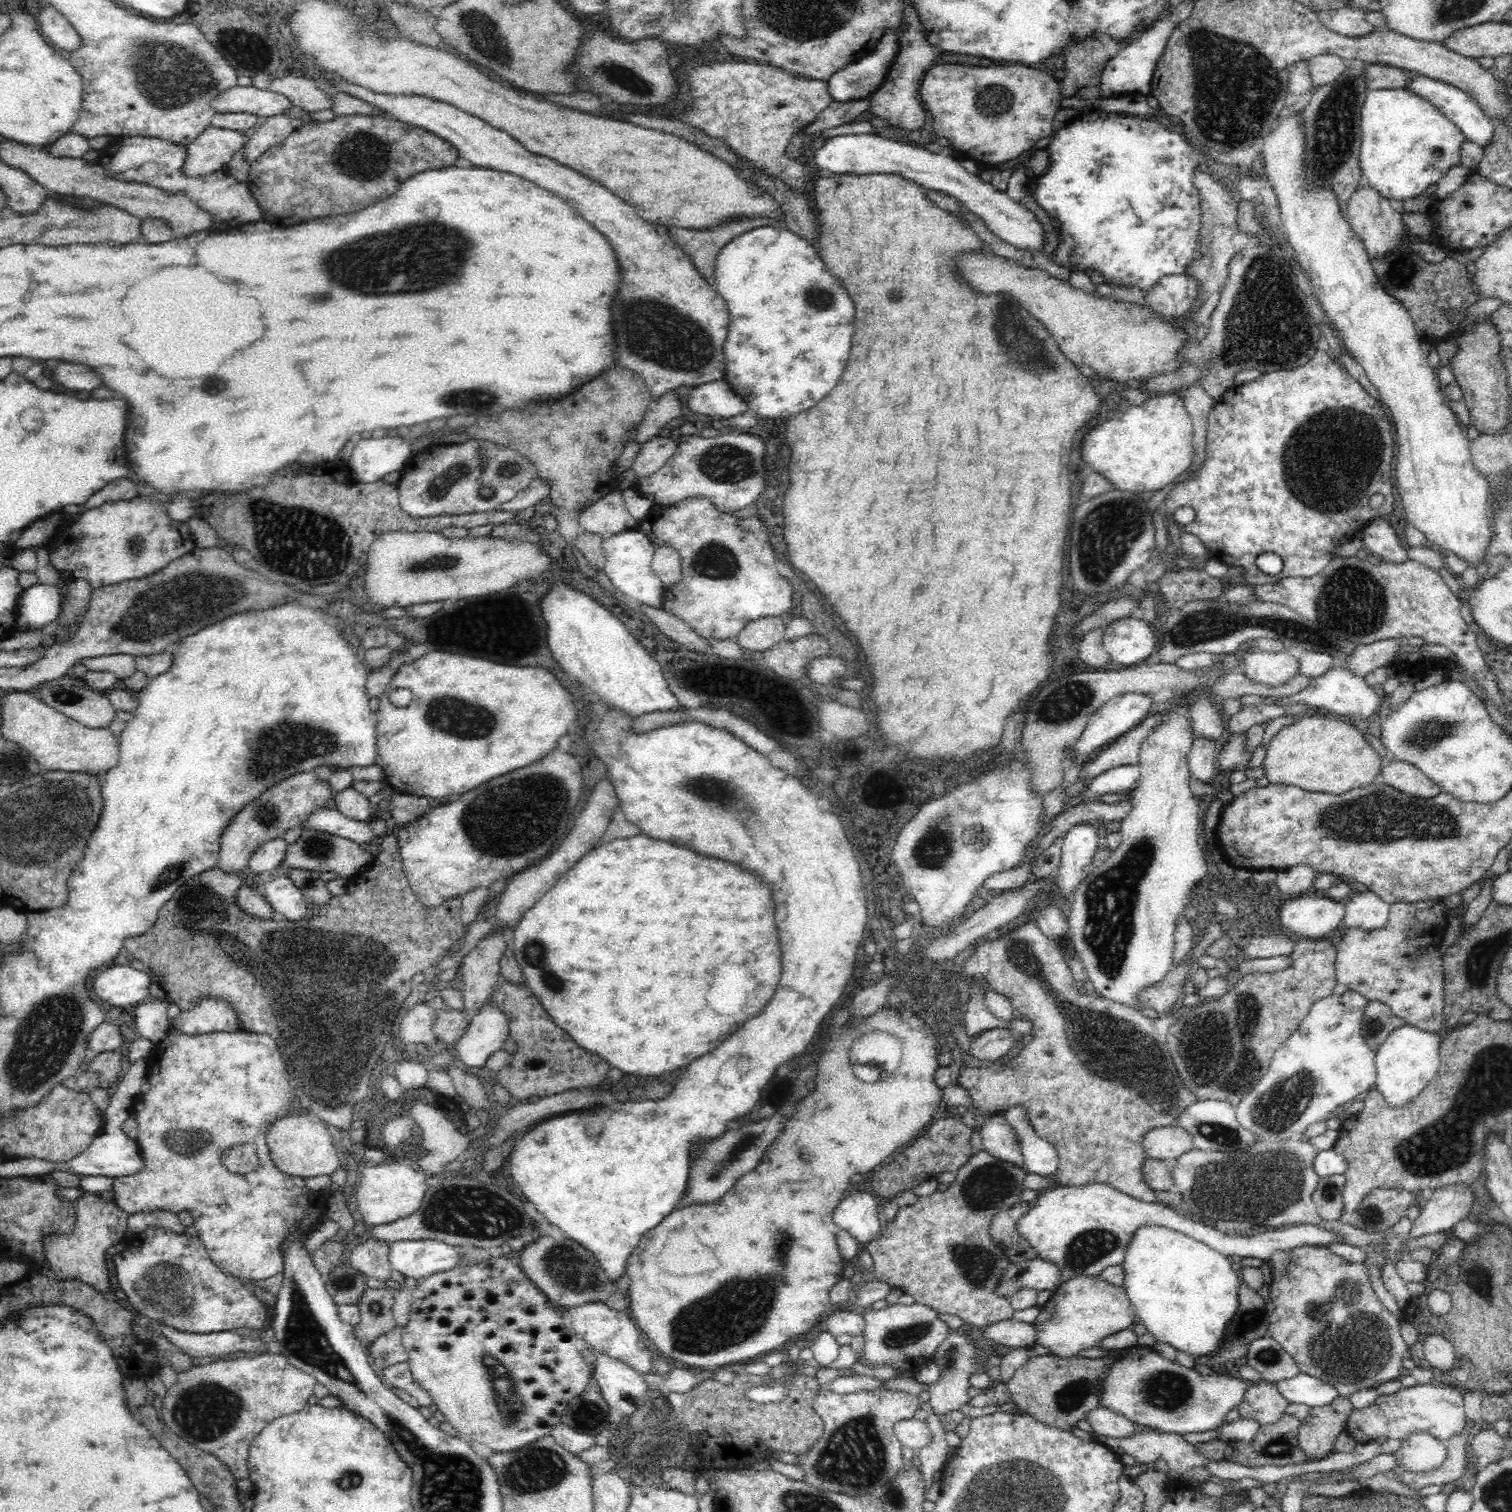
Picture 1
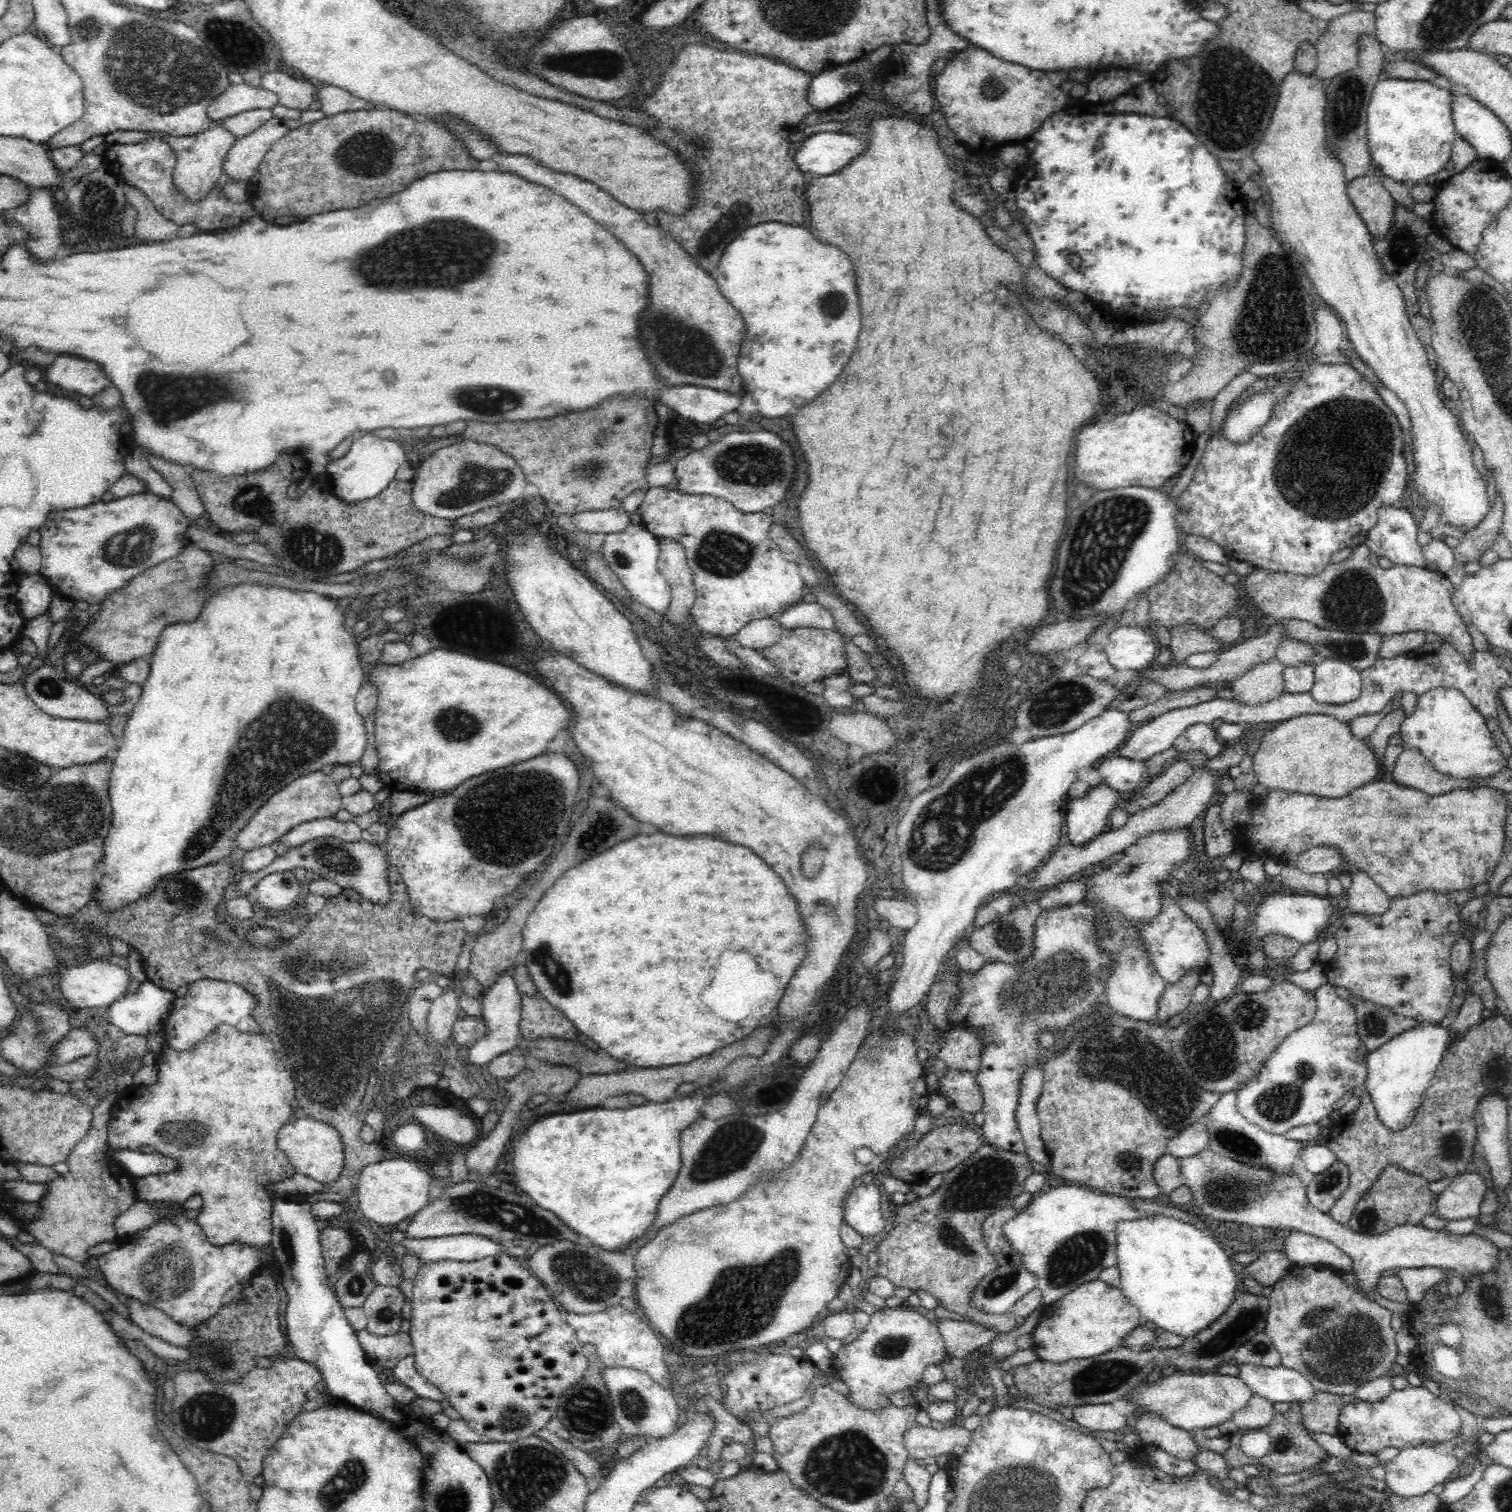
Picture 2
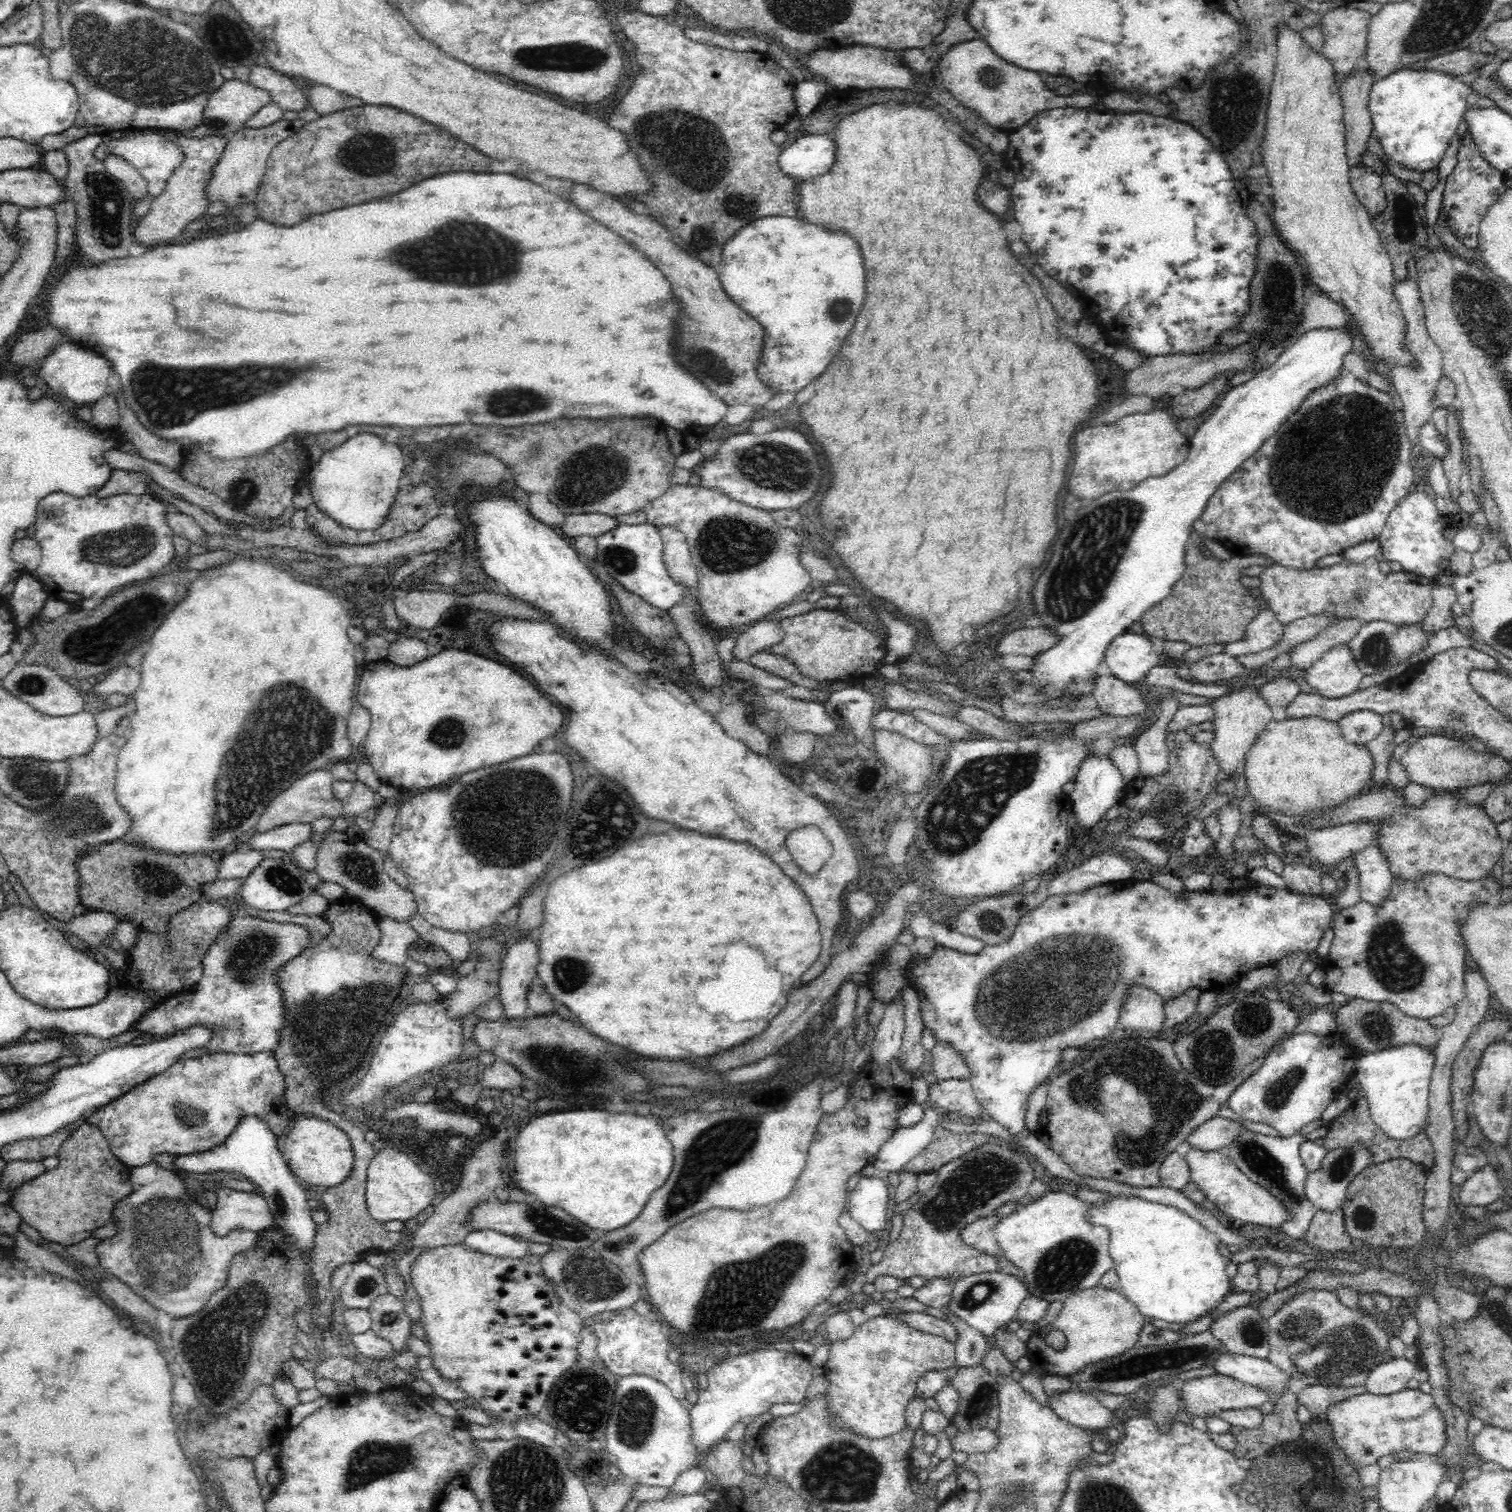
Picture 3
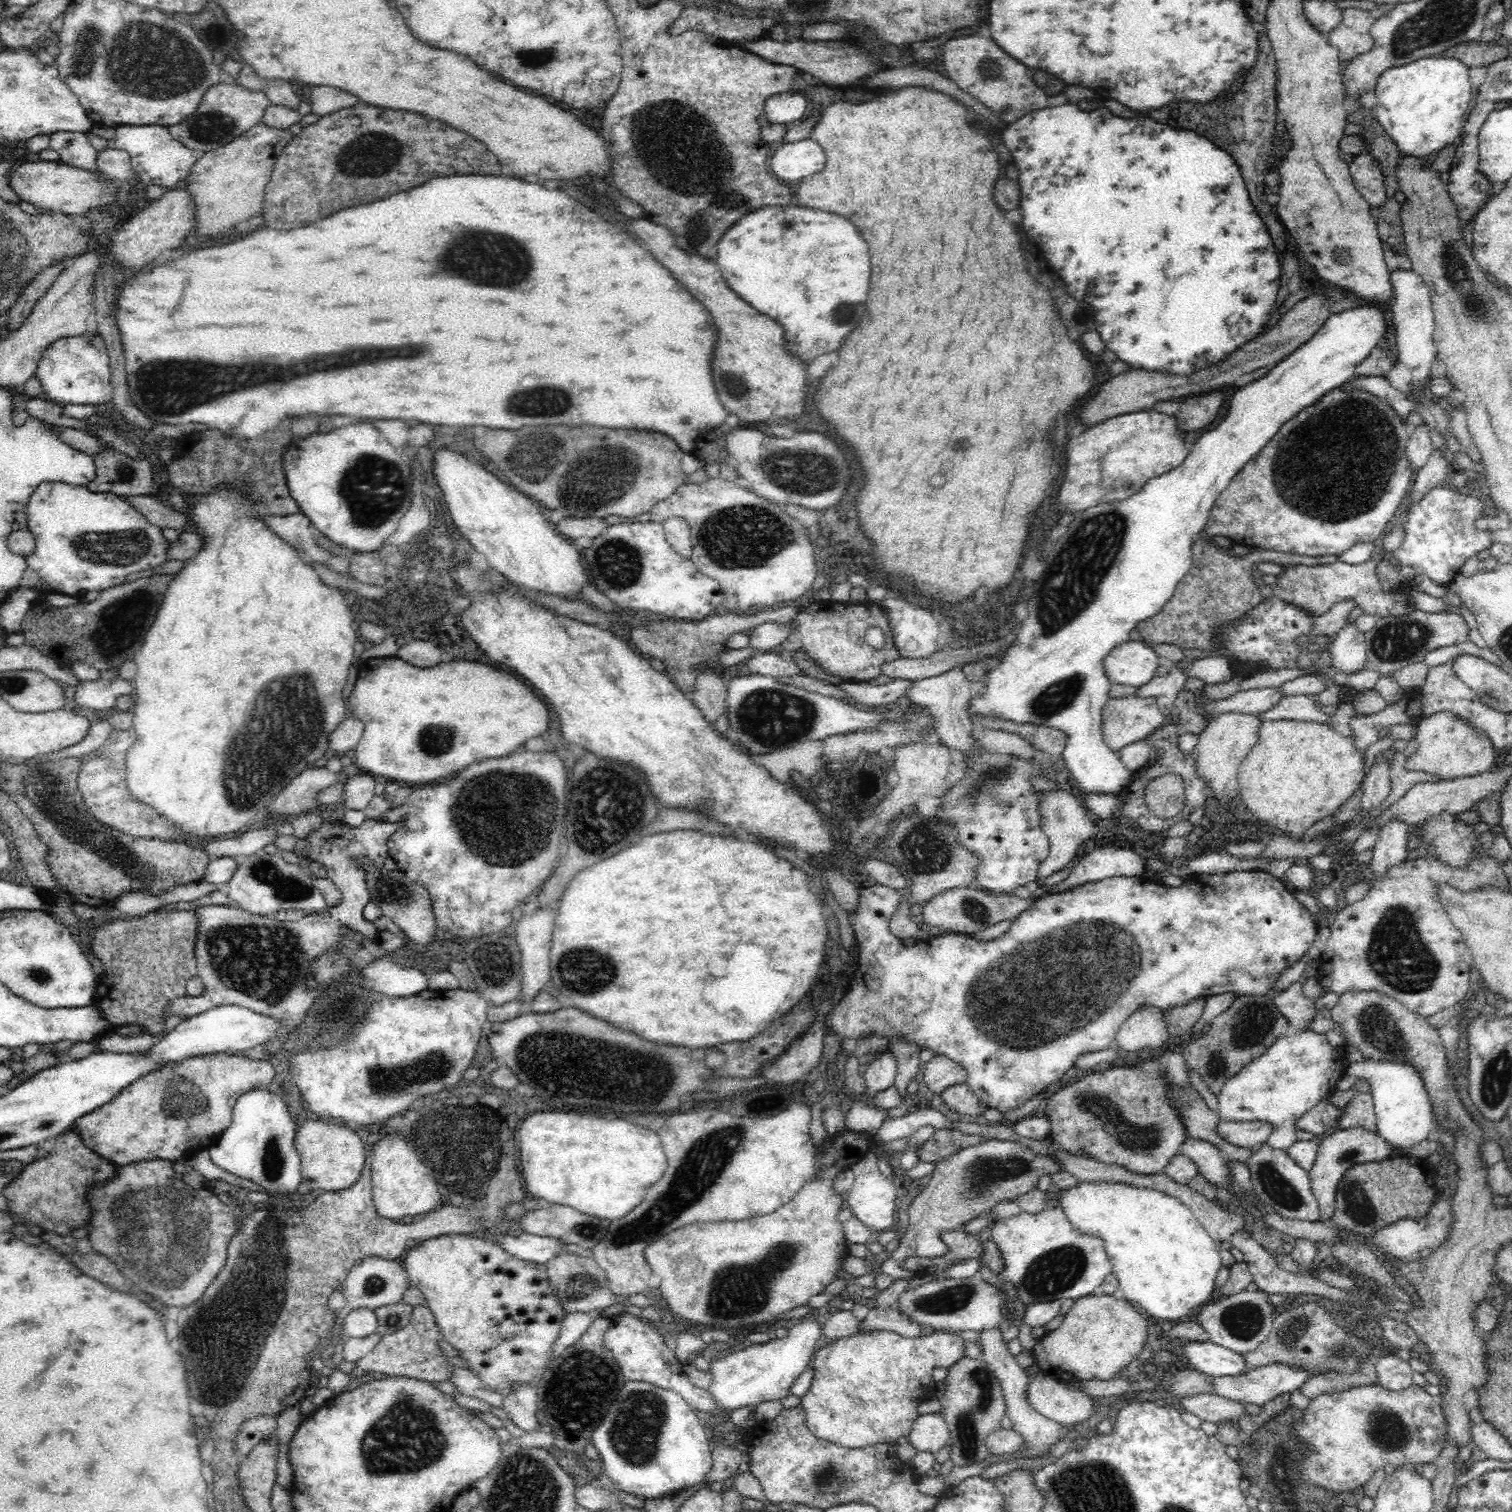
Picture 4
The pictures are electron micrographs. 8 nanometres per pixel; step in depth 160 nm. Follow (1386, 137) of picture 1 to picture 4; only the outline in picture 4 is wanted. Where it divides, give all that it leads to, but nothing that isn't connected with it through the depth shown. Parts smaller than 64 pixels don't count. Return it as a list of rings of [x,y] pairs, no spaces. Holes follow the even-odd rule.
[[[1434,56],[1420,59],[1410,65],[1388,68],[1380,75],[1375,87],[1378,103],[1373,112],[1385,132],[1393,138],[1398,150],[1409,154],[1409,156],[1425,158],[1428,154],[1442,150],[1459,141],[1466,122],[1464,114],[1466,114],[1470,100],[1472,100],[1469,70],[1470,68],[1457,59]]]

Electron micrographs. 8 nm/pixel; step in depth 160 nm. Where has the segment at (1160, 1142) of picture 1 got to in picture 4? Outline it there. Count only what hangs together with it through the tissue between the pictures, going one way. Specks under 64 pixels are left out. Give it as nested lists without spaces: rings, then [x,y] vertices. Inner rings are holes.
[[[1220,1120],[1217,1130],[1226,1142],[1234,1146],[1242,1146],[1242,1148],[1254,1149],[1267,1142],[1273,1128],[1266,1121],[1228,1122]]]

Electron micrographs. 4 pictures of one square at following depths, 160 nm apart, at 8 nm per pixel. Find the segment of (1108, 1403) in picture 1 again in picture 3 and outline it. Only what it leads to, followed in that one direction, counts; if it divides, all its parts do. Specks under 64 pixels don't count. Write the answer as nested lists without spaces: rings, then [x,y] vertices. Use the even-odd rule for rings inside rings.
[[[1214,1374],[1190,1380],[1182,1386],[1182,1400],[1186,1400],[1186,1412],[1198,1414],[1205,1420],[1218,1416],[1222,1410],[1257,1408],[1274,1401],[1270,1391],[1264,1391],[1234,1378]]]

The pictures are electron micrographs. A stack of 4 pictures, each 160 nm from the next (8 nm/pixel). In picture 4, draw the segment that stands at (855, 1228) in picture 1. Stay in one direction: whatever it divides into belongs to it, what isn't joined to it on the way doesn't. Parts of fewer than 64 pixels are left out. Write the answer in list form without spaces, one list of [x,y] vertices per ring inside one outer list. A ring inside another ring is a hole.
[[[864,1154],[860,1161],[851,1168],[854,1173],[854,1182],[845,1192],[845,1204],[852,1209],[856,1218],[860,1219],[869,1228],[874,1230],[889,1230],[893,1228],[894,1212],[896,1212],[896,1187],[893,1181],[888,1180],[880,1173],[879,1161],[876,1154]]]

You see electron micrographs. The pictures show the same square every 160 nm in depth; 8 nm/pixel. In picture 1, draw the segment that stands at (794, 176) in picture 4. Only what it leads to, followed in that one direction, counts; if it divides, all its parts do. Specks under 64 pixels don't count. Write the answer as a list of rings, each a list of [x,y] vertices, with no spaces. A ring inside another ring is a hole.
[[[872,133],[844,134],[836,138],[828,138],[824,146],[820,146],[813,154],[813,161],[821,170],[831,174],[899,174],[908,181],[919,184],[924,189],[946,193],[963,204],[969,212],[980,217],[988,230],[997,237],[1016,248],[1038,250],[1044,242],[1042,224],[1034,218],[1034,213],[1028,211],[1025,205],[1016,204],[1005,192],[997,192],[990,182],[981,181],[979,175],[973,175],[960,165],[959,158],[946,152],[935,154],[926,152],[926,148],[914,148],[898,141],[880,137]]]

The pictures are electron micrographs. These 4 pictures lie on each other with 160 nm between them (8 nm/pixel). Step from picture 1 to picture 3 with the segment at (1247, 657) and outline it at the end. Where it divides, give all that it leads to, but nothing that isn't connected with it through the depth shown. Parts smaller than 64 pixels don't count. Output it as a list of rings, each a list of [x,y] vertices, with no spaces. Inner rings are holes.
[[[1256,687],[1238,688],[1223,697],[1214,698],[1211,705],[1214,709],[1214,716],[1210,720],[1214,740],[1210,742],[1208,749],[1218,763],[1218,770],[1222,770],[1230,778],[1236,772],[1236,768],[1245,760],[1246,753],[1260,733],[1273,719],[1272,711],[1264,698],[1256,693]]]

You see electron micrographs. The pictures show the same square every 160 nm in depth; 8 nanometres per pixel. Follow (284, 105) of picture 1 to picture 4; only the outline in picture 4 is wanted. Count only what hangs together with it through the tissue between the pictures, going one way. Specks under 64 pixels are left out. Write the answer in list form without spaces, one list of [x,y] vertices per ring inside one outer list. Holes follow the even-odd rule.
[[[218,83],[204,92],[194,113],[188,114],[178,124],[169,127],[169,133],[180,144],[200,155],[219,146],[226,146],[232,139],[256,126],[270,105],[268,97],[260,91],[249,91],[236,83]]]

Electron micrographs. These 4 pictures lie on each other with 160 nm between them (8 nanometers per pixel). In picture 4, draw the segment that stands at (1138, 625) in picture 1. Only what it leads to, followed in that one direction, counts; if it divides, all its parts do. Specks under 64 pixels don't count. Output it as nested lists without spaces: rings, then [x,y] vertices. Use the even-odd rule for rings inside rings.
[[[1143,640],[1116,646],[1104,659],[1104,671],[1112,683],[1138,687],[1155,678],[1158,656]]]

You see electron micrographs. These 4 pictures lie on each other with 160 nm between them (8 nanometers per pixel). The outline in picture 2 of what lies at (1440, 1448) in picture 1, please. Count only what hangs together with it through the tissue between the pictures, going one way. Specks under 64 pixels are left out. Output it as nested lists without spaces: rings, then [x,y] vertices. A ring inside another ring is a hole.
[[[1433,1446],[1408,1447],[1383,1465],[1385,1475],[1382,1484],[1389,1486],[1391,1494],[1408,1500],[1432,1492],[1438,1484],[1446,1484],[1448,1476],[1458,1467],[1459,1462],[1454,1454],[1438,1453]]]

